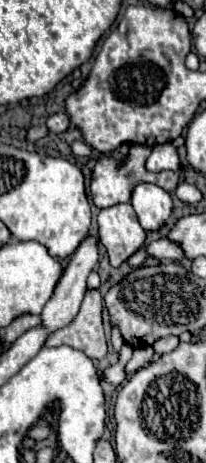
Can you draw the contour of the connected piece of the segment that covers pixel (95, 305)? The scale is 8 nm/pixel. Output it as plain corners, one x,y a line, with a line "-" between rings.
88,291
76,319
70,325
50,333
44,345
46,347
70,345
74,349
84,351
90,359
104,359
106,339
102,329
102,309
104,299
100,291

